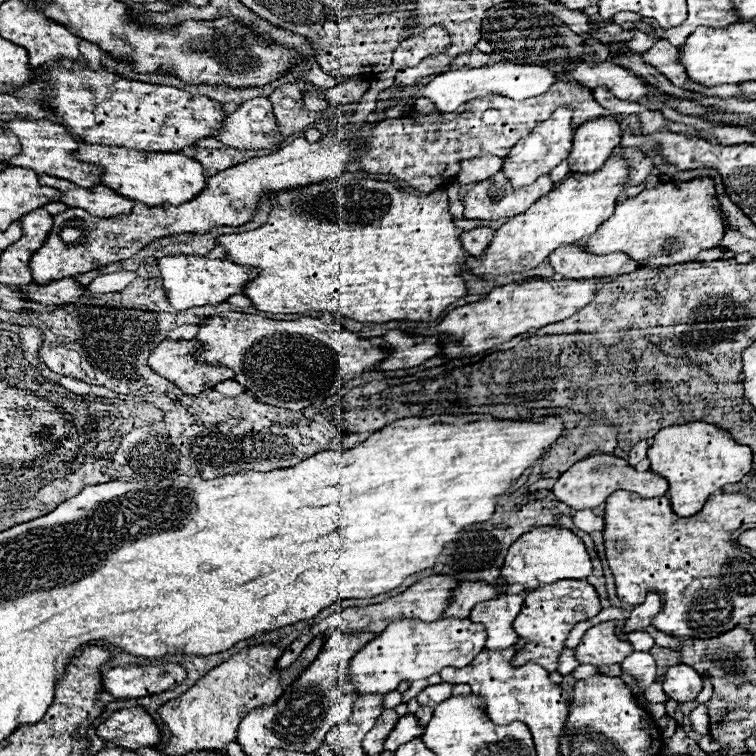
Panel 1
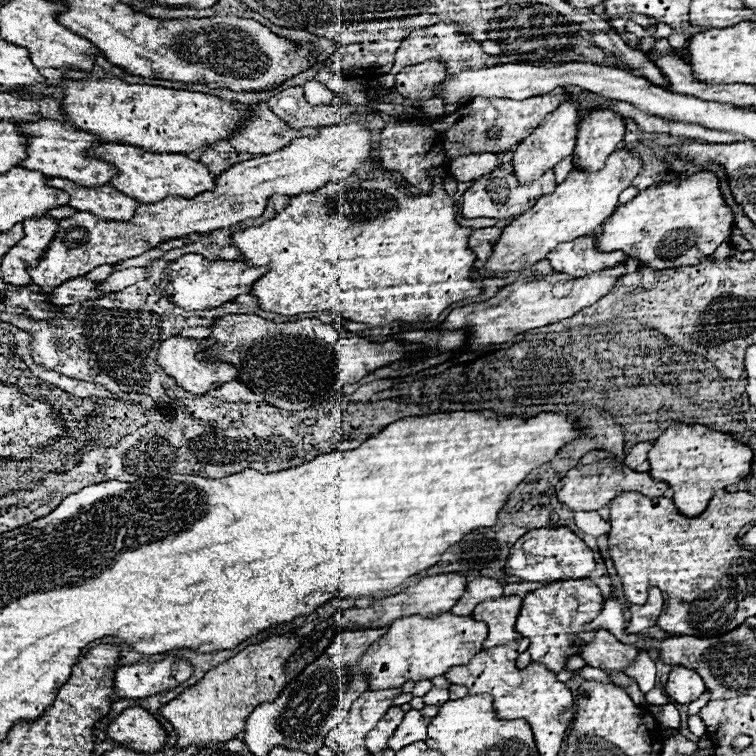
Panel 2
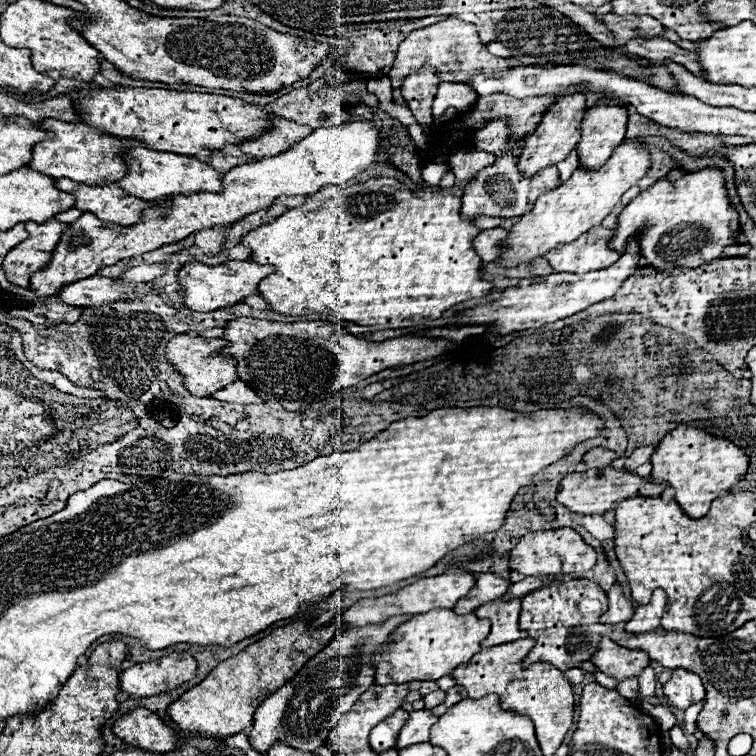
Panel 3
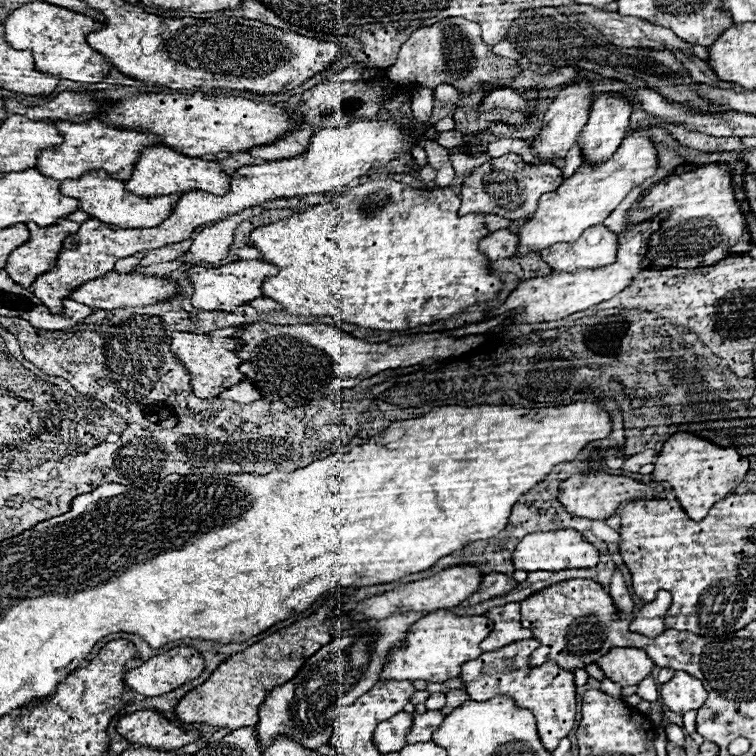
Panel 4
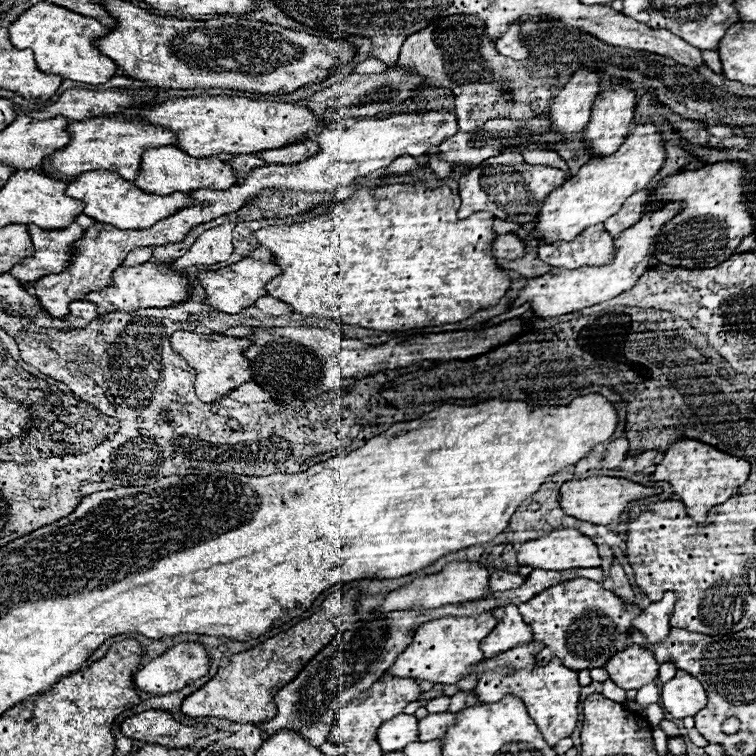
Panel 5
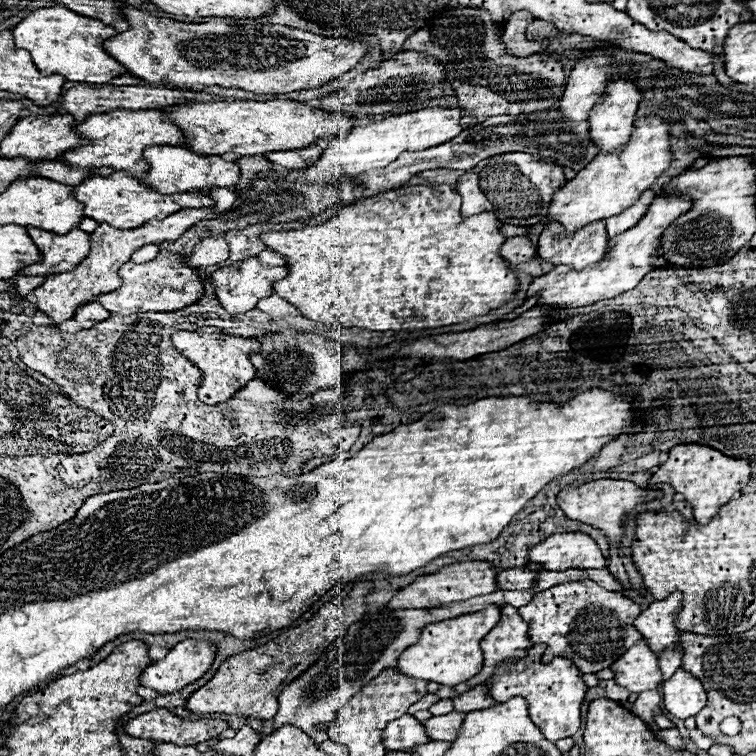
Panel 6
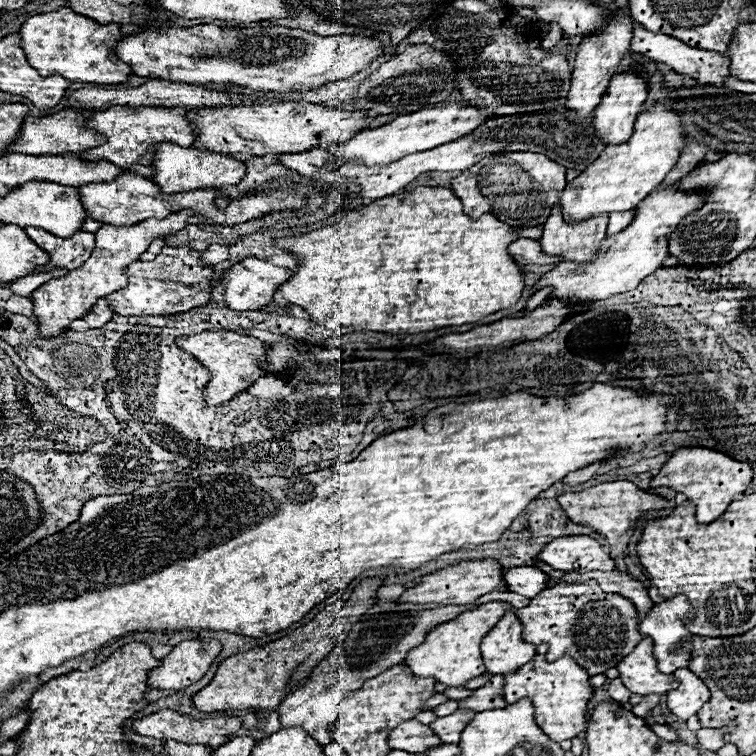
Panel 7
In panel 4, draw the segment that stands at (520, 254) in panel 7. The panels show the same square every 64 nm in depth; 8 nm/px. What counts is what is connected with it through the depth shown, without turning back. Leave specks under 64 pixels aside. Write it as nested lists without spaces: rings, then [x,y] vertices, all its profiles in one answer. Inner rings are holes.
[[[496,230],[496,232],[490,232],[488,236],[484,236],[480,240],[480,246],[478,250],[490,260],[490,262],[496,262],[500,258],[510,258],[514,252],[516,252],[516,236],[508,230]]]

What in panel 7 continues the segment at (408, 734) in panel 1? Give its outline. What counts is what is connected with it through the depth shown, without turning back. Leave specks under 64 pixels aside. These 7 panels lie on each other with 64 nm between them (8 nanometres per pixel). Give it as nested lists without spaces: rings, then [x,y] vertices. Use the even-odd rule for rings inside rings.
[[[456,710],[450,716],[444,718],[436,718],[430,728],[434,730],[434,734],[444,742],[444,744],[458,744],[460,742],[460,734],[462,728],[470,722],[470,716],[474,716],[476,712],[472,710]]]

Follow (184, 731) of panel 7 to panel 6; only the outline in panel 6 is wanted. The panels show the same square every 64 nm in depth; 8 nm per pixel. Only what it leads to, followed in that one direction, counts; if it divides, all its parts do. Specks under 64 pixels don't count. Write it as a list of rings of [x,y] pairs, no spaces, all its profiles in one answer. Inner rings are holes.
[[[166,708],[140,714],[124,724],[124,732],[128,732],[128,736],[154,742],[172,742],[178,746],[200,744],[204,740],[216,738],[226,728],[228,724],[222,720],[202,720],[202,722],[180,720]]]

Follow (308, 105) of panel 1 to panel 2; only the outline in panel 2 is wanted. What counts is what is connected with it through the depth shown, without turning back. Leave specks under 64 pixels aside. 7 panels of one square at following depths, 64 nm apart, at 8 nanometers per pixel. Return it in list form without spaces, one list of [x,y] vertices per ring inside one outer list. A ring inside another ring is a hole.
[[[315,80],[305,83],[303,88],[305,99],[312,106],[329,104],[335,96],[323,84]]]

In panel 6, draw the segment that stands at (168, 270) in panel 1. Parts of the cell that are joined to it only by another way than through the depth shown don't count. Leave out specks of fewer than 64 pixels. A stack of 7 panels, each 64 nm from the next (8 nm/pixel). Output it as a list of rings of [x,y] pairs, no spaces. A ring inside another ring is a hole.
[[[246,258],[246,260],[234,262],[226,268],[216,270],[214,274],[208,276],[208,282],[214,288],[214,294],[216,294],[216,300],[220,302],[220,306],[230,314],[238,314],[238,312],[246,312],[250,308],[256,308],[258,300],[272,296],[270,284],[274,284],[276,280],[282,280],[286,274],[288,272],[284,266],[266,266],[258,258]]]

